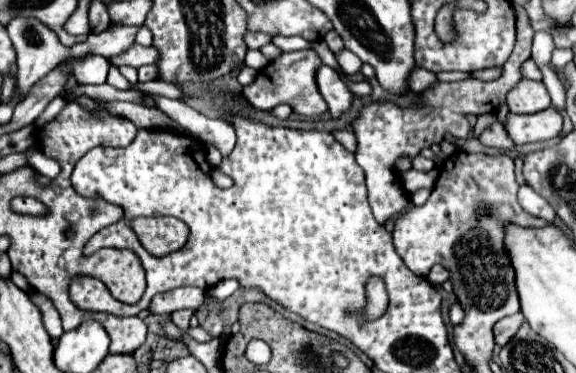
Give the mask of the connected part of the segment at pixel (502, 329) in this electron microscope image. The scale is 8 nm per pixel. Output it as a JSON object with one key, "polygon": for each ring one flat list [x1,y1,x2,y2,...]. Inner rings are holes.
{"polygon":[[516,313,512,317,504,317,500,319,496,325,494,325,494,339,496,339,496,345,506,345,514,333,518,331,518,327,524,323,524,315,522,313]]}

